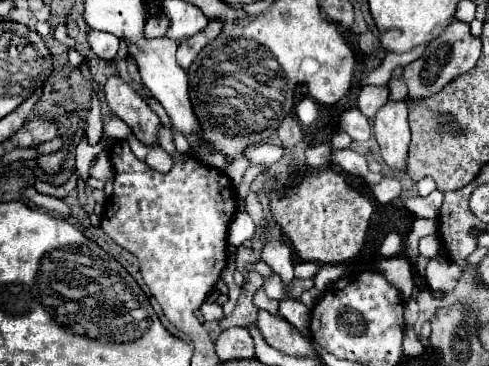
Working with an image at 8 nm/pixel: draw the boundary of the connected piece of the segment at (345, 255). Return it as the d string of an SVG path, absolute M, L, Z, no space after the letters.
M332 167L304 175L300 183L296 183L290 191L284 191L280 195L274 189L270 205L278 225L290 239L298 257L316 263L352 261L364 245L368 221L374 211L370 199L354 191L346 183L344 175L334 173Z

